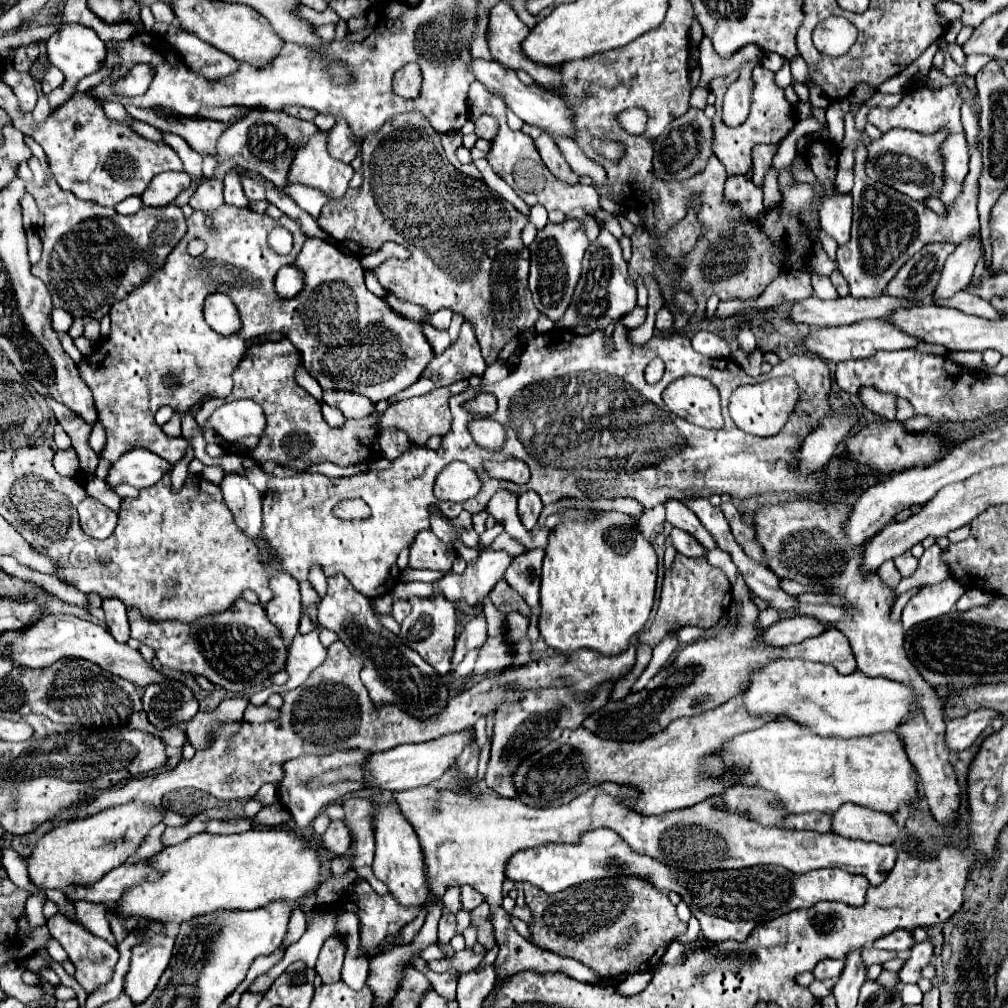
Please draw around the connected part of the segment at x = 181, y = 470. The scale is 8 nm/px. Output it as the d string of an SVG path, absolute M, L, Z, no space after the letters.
M188 445L188 453L186 453L186 457L184 459L180 459L176 465L174 465L174 471L172 471L172 485L174 485L174 489L178 491L180 487L182 487L182 483L184 483L184 477L186 477L186 471L188 471L188 463L192 461L192 445Z

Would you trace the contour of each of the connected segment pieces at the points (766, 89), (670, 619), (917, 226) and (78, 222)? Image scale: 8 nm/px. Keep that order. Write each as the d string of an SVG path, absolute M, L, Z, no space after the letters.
M756 67L756 77L752 77L754 81L754 89L752 89L752 105L750 105L750 113L746 121L738 127L726 127L722 121L722 97L728 89L730 83L734 83L738 79L738 73L732 73L728 77L720 77L714 79L710 83L710 91L716 95L716 115L714 115L714 135L716 135L716 157L720 159L720 163L724 165L728 175L744 175L750 167L750 153L752 147L756 143L780 143L786 139L786 135L794 129L794 111L792 105L784 99L784 91L780 87L776 87L774 83L774 73L770 73L764 67Z
M676 555L674 565L664 575L658 613L656 613L652 625L638 635L638 641L656 647L656 643L660 643L660 639L668 631L674 631L680 625L696 625L696 627L710 629L722 619L722 615L728 611L730 603L732 603L730 583L722 569L712 567L704 557L690 559L684 555Z
M860 143L856 149L856 161L852 167L852 173L854 173L852 197L856 205L856 217L852 223L852 239L844 247L838 247L836 251L838 271L848 281L852 297L882 295L890 279L898 273L898 269L924 245L938 243L938 241L950 241L958 245L968 235L980 233L978 211L976 211L978 179L980 179L983 165L980 146L970 155L968 177L954 205L946 207L946 215L936 215L922 203L894 191L892 187L872 181L864 171L864 163L866 163L866 147Z
M52 175L48 181L44 181L42 187L34 191L34 199L42 215L36 231L42 239L44 253L40 263L32 267L32 275L44 281L44 285L52 295L52 305L62 307L74 319L78 317L102 319L104 315L108 315L116 301L124 299L128 291L140 287L140 283L144 283L144 279L152 271L160 271L160 267L164 267L164 259L186 233L186 219L182 215L182 209L176 205L166 205L156 209L148 207L148 209L140 209L134 215L124 217L110 207L102 207L92 201L82 201L76 199L72 193L62 191Z

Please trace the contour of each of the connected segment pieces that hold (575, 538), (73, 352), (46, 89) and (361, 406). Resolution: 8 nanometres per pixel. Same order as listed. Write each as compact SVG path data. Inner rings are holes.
M564 511L558 513L562 517L562 523L556 527L556 531L552 531L550 539L548 539L548 547L546 547L546 557L544 557L544 567L542 567L542 587L540 587L540 619L538 619L538 629L542 639L546 641L548 647L564 653L564 655L572 655L576 649L592 649L598 651L606 657L614 657L620 655L622 651L626 651L632 643L632 637L638 635L652 611L652 603L654 603L654 591L656 591L656 553L652 549L652 545L640 535L638 527L636 527L636 519L624 513L616 513L616 511L608 511L608 513L600 513L598 519L594 521L586 521L584 517L590 511Z
M64 333L60 339L62 339L62 345L64 345L66 353L72 357L72 361L74 361L76 365L80 365L80 363L82 363L82 353L80 353L80 351L74 347L74 343L72 343L70 335L68 335L68 333Z
M51 65L47 70L45 80L43 78L41 82L43 93L48 95L54 89L62 85L64 80L65 79L63 73L57 67Z
M328 389L324 391L322 401L326 405L338 407L346 419L360 419L360 417L368 417L374 413L374 403L364 397L364 395L356 395L350 391L338 391L338 389Z

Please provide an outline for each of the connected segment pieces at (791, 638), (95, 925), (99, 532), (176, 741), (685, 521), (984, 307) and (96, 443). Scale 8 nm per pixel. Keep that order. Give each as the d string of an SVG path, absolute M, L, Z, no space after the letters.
M792 617L792 619L778 621L772 627L764 629L762 641L768 645L786 647L790 643L802 643L804 639L816 637L824 633L826 629L828 627L824 627L824 623L816 617Z
M80 899L80 903L72 903L74 905L74 921L80 923L86 931L90 931L96 937L102 937L104 941L108 941L110 945L116 947L116 939L110 931L110 923L108 923L108 909L102 903L84 903L84 899Z
M86 495L86 499L78 505L78 515L82 531L94 539L106 539L114 531L118 519L112 509L90 495Z
M172 727L172 731L164 731L164 733L158 733L162 739L164 739L164 743L168 745L168 755L172 757L172 755L182 755L182 749L184 749L184 745L188 743L188 737L184 737L186 735L186 731L182 729L182 727Z
M666 501L666 521L672 523L672 527L682 529L686 533L690 533L692 537L696 537L696 541L700 541L702 547L706 549L714 549L718 547L716 541L712 541L712 535L708 535L706 527L698 521L698 517L682 503L682 501Z
M958 291L956 295L948 299L940 299L940 305L944 307L954 307L964 313L972 313L976 317L986 317L986 319L1002 319L1002 315L990 305L990 301L984 301L980 297L970 295L968 291Z
M96 423L92 427L92 435L90 435L90 447L100 453L102 451L102 441L104 441L104 427L100 423Z

